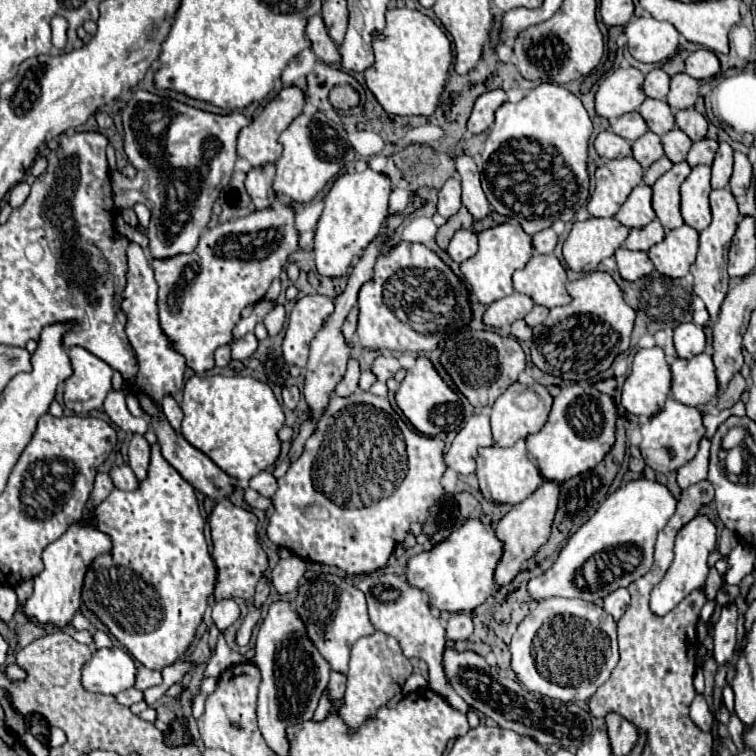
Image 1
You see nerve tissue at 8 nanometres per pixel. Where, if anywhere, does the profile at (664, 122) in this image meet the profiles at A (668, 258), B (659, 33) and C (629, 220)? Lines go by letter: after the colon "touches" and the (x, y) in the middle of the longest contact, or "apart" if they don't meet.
A: apart
B: apart
C: apart

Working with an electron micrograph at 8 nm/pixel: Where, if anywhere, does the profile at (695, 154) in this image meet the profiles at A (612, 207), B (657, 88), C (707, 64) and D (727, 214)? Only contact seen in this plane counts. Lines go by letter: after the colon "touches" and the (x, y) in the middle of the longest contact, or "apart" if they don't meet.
A: apart
B: apart
C: apart
D: apart

